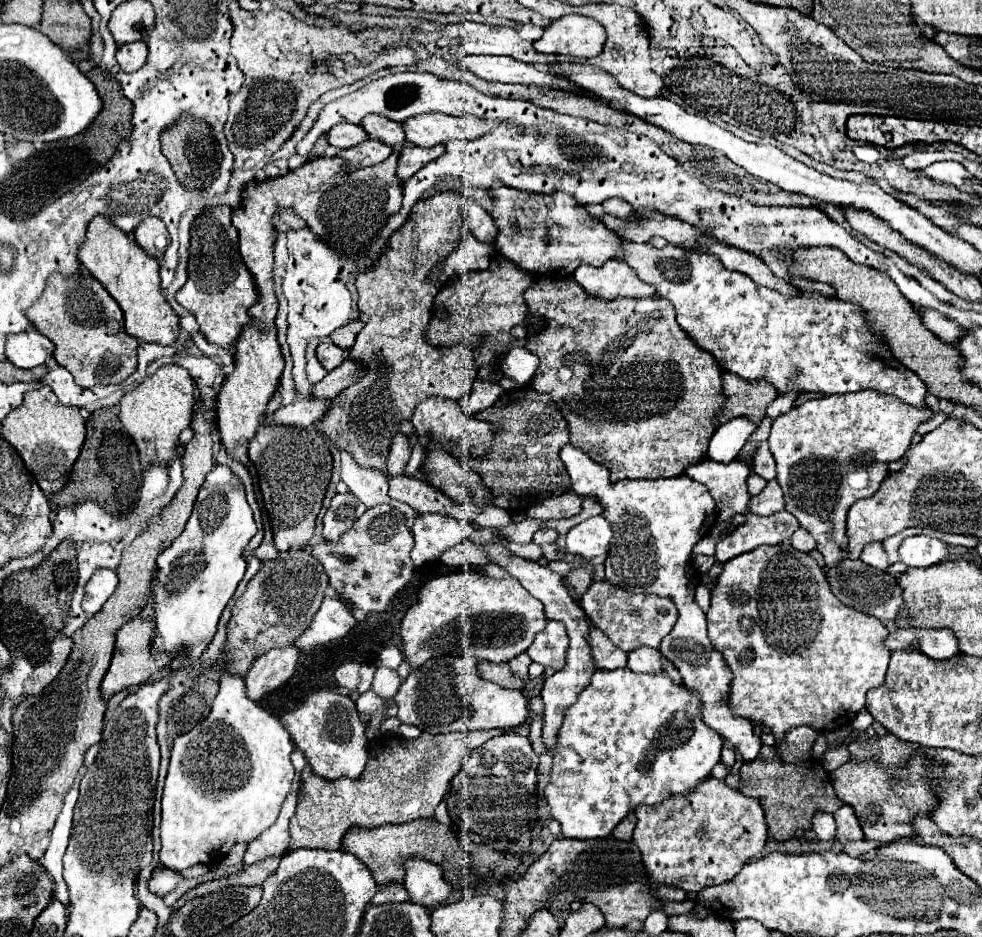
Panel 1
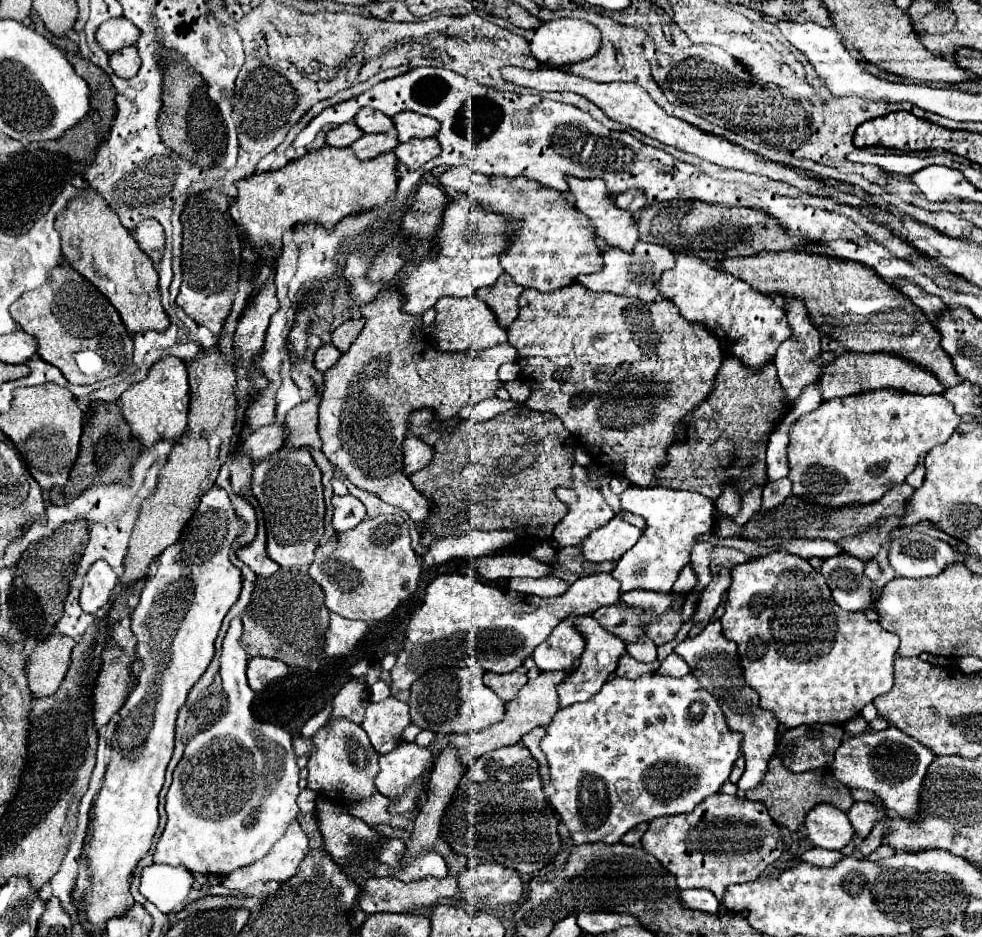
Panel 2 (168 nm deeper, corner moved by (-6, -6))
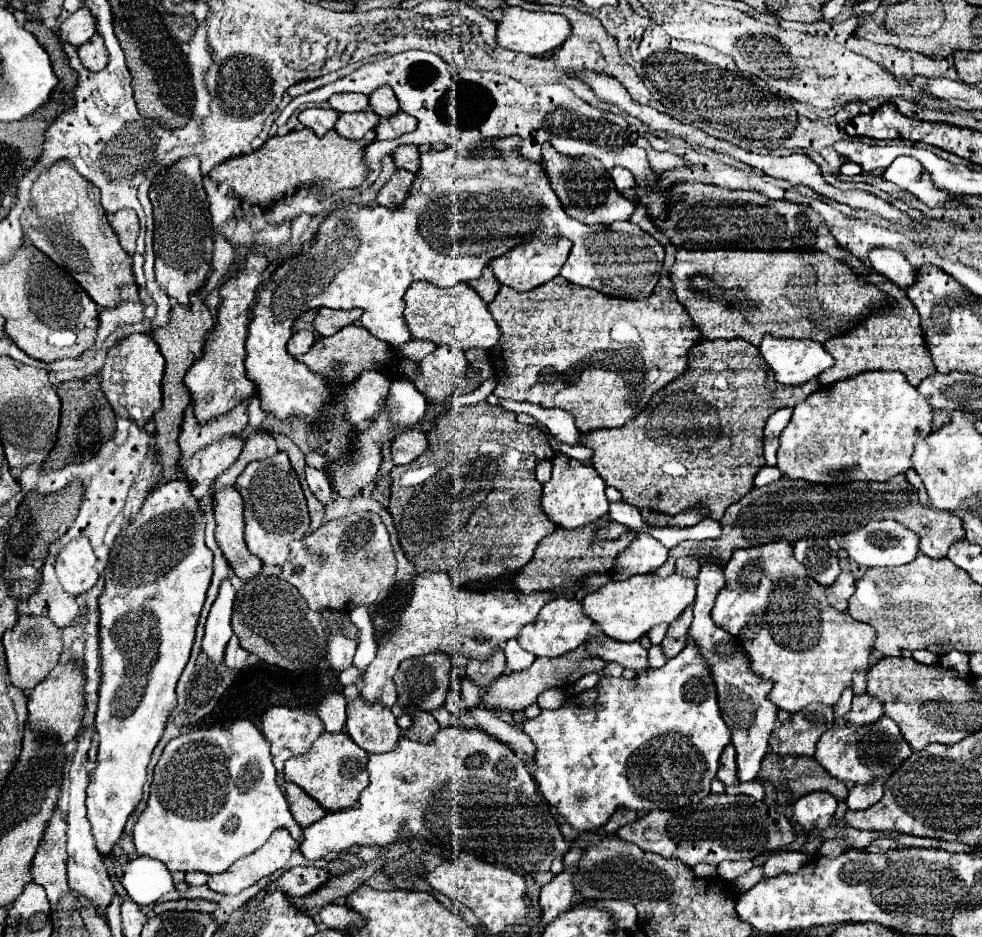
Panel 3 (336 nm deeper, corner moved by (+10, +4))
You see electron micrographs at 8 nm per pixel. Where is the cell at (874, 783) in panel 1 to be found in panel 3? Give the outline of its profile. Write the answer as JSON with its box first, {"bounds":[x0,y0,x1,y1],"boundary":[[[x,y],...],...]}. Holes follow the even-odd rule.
{"bounds":[818,840,846,858],"boundary":[[[826,840],[822,842],[822,846],[818,848],[818,856],[826,856],[826,858],[836,858],[842,852],[846,852],[844,848],[844,840]]]}

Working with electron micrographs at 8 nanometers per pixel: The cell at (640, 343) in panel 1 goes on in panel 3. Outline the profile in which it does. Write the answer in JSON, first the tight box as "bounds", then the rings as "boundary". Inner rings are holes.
{"bounds":[488,276,700,432],"boundary":[[[556,276],[528,292],[502,286],[488,308],[500,328],[500,340],[496,348],[488,352],[498,376],[494,394],[516,402],[568,410],[580,432],[618,428],[632,420],[646,408],[654,392],[684,374],[688,350],[700,340],[700,332],[690,322],[688,312],[684,312],[684,306],[680,306],[676,296],[666,288],[656,288],[654,294],[644,300],[624,300],[604,296]]]}

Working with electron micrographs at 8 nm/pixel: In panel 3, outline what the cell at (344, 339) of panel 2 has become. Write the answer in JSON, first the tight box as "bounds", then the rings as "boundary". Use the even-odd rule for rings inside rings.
{"bounds":[314,308,362,336],"boundary":[[[320,308],[314,318],[314,328],[320,336],[332,336],[348,324],[354,324],[362,316],[360,308],[354,310],[334,310],[334,308]]]}

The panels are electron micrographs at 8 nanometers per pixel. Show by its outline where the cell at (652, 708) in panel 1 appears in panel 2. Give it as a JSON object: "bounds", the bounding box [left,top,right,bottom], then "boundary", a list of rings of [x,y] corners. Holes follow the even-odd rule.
{"bounds":[540,672,740,844],"boundary":[[[652,672],[652,674],[642,674],[640,678],[634,678],[634,680],[620,678],[620,676],[610,678],[604,682],[602,690],[598,694],[594,694],[590,700],[558,710],[554,720],[546,728],[540,748],[548,758],[550,778],[552,778],[552,786],[554,786],[554,794],[550,796],[550,802],[554,806],[554,810],[558,812],[560,822],[566,824],[566,828],[570,830],[574,844],[588,844],[588,842],[614,844],[614,842],[620,842],[620,838],[640,822],[650,822],[652,818],[658,818],[658,816],[688,814],[704,798],[716,794],[720,790],[720,786],[728,780],[730,770],[732,770],[736,758],[740,756],[740,734],[728,730],[716,698],[712,694],[706,694],[706,690],[700,686],[700,682],[696,682],[696,678],[692,674],[686,674],[682,678],[672,678],[672,676],[662,676],[658,672]]]}

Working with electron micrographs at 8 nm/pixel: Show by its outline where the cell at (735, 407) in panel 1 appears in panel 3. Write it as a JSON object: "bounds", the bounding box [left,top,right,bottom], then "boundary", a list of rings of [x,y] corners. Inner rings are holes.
{"bounds":[578,338,820,520],"boundary":[[[740,338],[700,340],[688,352],[688,370],[658,390],[648,406],[620,428],[602,428],[580,434],[578,444],[594,452],[592,466],[608,486],[622,492],[624,500],[638,510],[652,508],[664,514],[680,514],[688,508],[702,508],[704,518],[720,520],[724,510],[754,488],[754,476],[766,464],[762,452],[764,424],[780,408],[794,408],[820,388],[818,378],[798,386],[778,384],[772,368],[764,364],[760,350]]]}

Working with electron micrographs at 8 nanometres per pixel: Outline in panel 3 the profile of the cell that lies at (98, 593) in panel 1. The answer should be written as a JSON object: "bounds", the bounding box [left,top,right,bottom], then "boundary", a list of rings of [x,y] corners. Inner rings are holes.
{"bounds":[56,538,98,596],"boundary":[[[74,538],[58,552],[56,574],[64,590],[72,596],[88,592],[98,582],[96,556],[88,538]]]}

